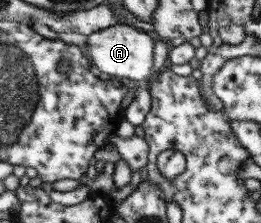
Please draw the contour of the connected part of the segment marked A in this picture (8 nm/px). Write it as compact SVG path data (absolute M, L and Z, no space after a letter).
M121 24L109 27L105 31L93 33L87 39L86 44L90 49L92 63L100 71L107 73L111 78L118 78L124 82L138 82L139 80L156 77L155 74L151 74L153 65L155 65L155 61L153 61L155 59L153 57L154 38L155 35L151 33L142 32L133 26Z

